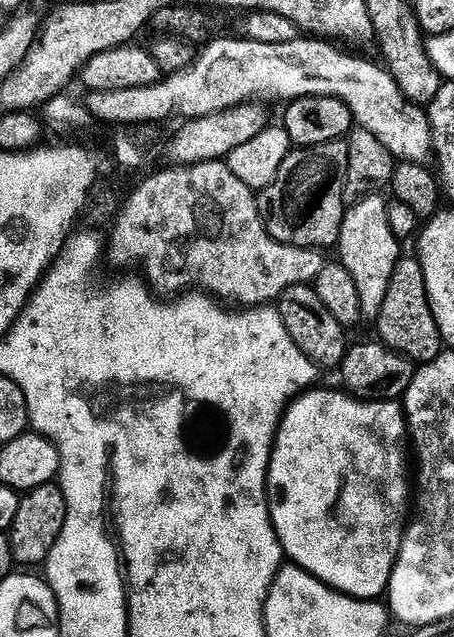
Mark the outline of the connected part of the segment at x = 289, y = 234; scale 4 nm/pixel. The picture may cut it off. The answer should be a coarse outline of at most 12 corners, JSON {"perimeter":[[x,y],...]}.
{"perimeter":[[344,139],[294,147],[259,192],[280,244],[326,250],[345,221]]}

